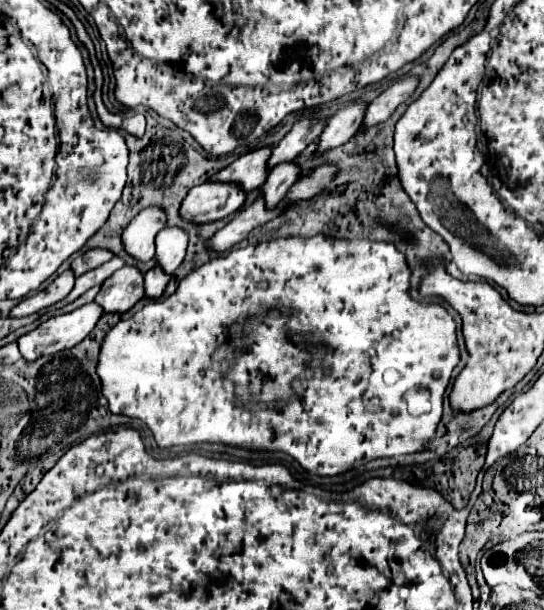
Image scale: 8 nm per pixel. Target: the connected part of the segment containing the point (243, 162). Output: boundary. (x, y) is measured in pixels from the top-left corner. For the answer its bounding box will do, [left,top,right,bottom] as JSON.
[211,147,271,193]

